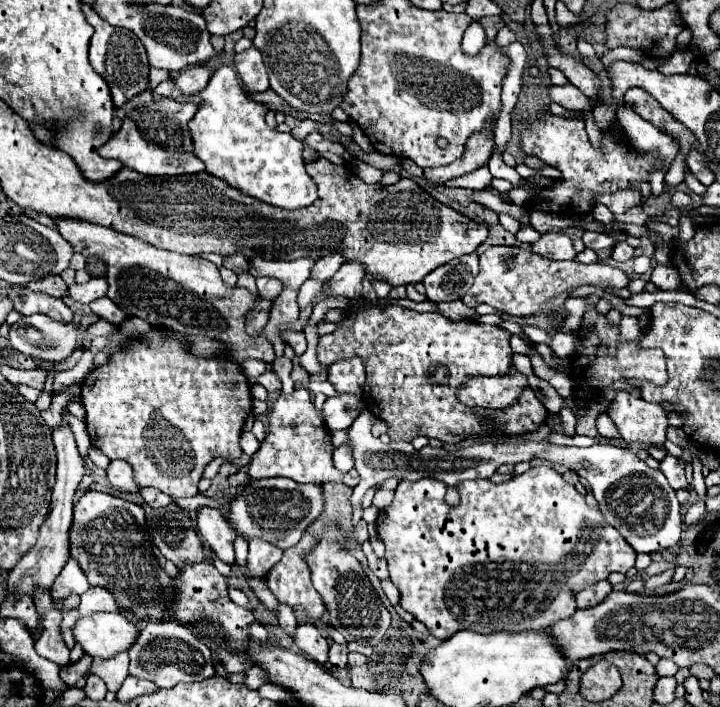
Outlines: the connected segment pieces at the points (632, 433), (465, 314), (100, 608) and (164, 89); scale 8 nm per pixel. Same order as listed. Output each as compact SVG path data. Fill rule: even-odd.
M618 392L608 408L608 416L618 426L626 442L664 444L668 430L668 412L660 404L650 404L628 392Z
M456 300L456 302L444 302L444 304L436 304L438 312L450 320L476 320L476 312L474 308L464 306L464 302Z
M90 588L80 598L80 606L78 606L80 618L82 618L82 614L92 614L92 612L120 612L128 620L134 620L134 616L130 612L124 612L124 610L120 610L116 606L114 596L108 590L104 590L104 588Z
M166 80L166 82L162 82L160 86L156 86L154 92L158 92L160 96L170 96L170 98L174 98L174 100L178 100L178 102L184 102L184 96L180 94L180 90L176 90L176 86L174 86L172 80Z

